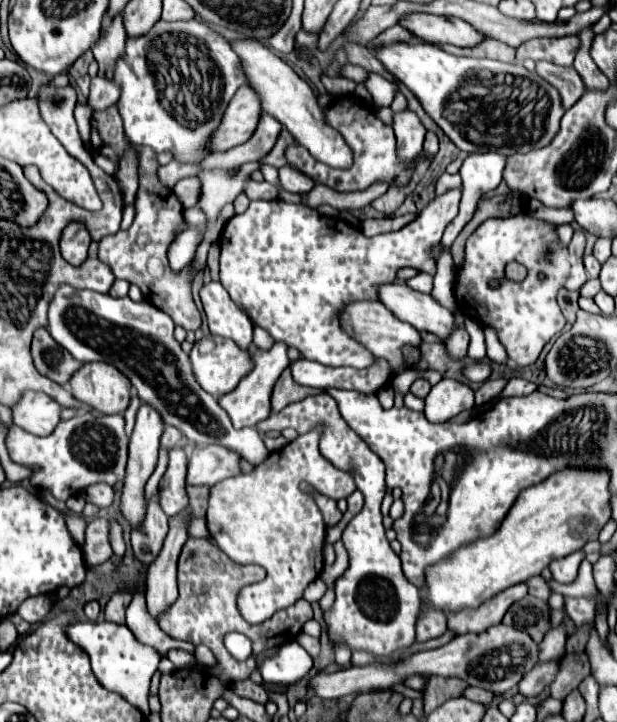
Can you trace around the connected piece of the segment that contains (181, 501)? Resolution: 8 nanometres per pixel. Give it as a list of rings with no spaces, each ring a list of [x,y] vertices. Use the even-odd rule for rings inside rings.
[[[181,447],[169,449],[167,471],[159,483],[159,505],[163,505],[163,513],[167,517],[183,511],[189,505],[185,493],[185,473],[187,473],[187,457]]]

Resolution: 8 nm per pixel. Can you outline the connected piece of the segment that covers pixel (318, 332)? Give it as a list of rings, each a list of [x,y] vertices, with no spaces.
[[[451,189],[445,195],[435,197],[409,225],[395,233],[383,233],[375,237],[365,237],[359,229],[349,225],[339,217],[319,215],[307,205],[293,205],[281,199],[275,201],[251,201],[243,215],[231,217],[219,235],[219,281],[231,295],[231,299],[241,305],[247,315],[265,331],[271,333],[275,341],[283,341],[289,347],[301,351],[305,359],[319,361],[331,367],[357,367],[365,369],[375,363],[371,355],[359,341],[355,341],[341,325],[341,311],[353,301],[377,301],[381,285],[395,283],[395,275],[403,267],[413,267],[417,271],[435,275],[435,255],[433,249],[439,245],[445,227],[453,221],[459,207],[459,189]]]

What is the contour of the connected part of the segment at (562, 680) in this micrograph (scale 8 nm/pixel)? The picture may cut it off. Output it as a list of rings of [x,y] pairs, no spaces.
[[[581,653],[579,657],[565,657],[559,673],[555,675],[555,681],[549,685],[549,695],[553,699],[563,701],[573,689],[579,687],[579,683],[589,675],[589,661],[587,655]]]

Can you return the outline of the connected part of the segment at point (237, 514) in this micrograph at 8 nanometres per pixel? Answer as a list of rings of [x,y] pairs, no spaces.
[[[317,427],[305,435],[299,435],[293,443],[285,445],[283,449],[273,451],[267,461],[257,465],[247,475],[237,475],[223,479],[211,489],[209,509],[207,509],[207,529],[217,547],[229,555],[235,563],[255,563],[267,571],[263,583],[253,583],[251,587],[239,593],[239,611],[249,623],[263,623],[275,611],[285,609],[303,597],[305,587],[315,581],[323,571],[323,545],[325,545],[325,523],[323,513],[315,503],[313,493],[301,491],[301,481],[309,483],[319,495],[329,499],[349,497],[355,491],[355,483],[349,473],[335,469],[325,457],[319,453],[317,447]]]

